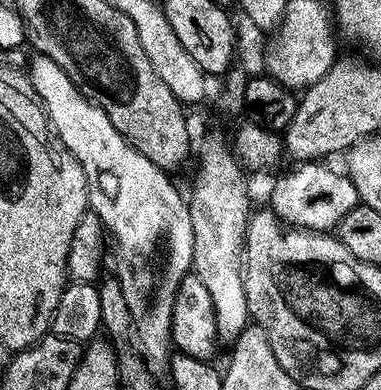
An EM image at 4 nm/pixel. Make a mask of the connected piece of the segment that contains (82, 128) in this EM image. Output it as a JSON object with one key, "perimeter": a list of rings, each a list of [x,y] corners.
{"perimeter":[[[41,54],[33,58],[35,60],[28,69],[30,83],[34,85],[38,97],[46,105],[46,115],[50,117],[50,127],[56,133],[57,139],[61,140],[80,162],[90,184],[90,208],[101,218],[109,239],[114,239],[112,268],[131,312],[133,335],[142,343],[142,352],[152,363],[165,365],[172,355],[172,333],[178,291],[182,288],[183,278],[194,266],[194,235],[190,205],[184,196],[178,193],[177,186],[166,177],[169,175],[148,158],[144,158],[144,154],[137,152],[120,134],[120,130],[112,126],[108,114],[104,114],[104,110],[93,100],[83,96],[82,91],[70,81],[64,70],[60,70],[56,62]]]}

